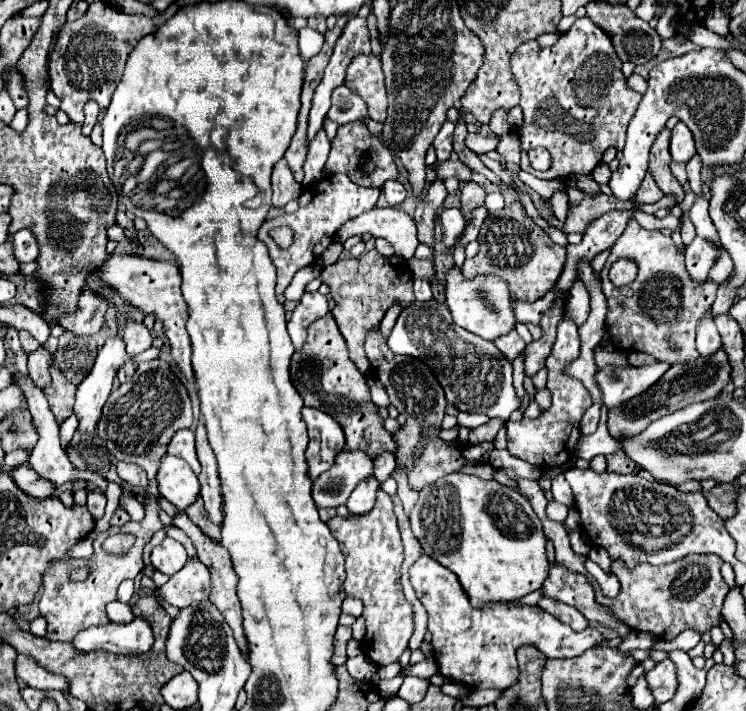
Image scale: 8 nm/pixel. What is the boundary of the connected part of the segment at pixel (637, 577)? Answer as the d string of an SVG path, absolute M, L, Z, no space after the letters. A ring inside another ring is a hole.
M704 554L694 566L682 566L680 562L672 566L652 566L640 564L638 568L622 568L622 564L612 564L614 574L620 580L620 592L616 598L602 596L596 588L596 602L606 606L612 616L636 632L650 632L652 636L670 640L682 630L692 628L696 632L708 632L712 626L720 624L722 596L726 596L728 584L720 576L722 560L714 554Z

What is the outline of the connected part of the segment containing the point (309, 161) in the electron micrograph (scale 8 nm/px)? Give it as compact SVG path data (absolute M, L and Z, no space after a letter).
M320 130L318 136L312 140L310 144L310 150L308 150L308 156L306 156L306 162L304 162L304 182L302 184L314 184L322 178L322 168L326 164L326 158L328 158L328 152L330 152L330 140L326 138L326 132Z

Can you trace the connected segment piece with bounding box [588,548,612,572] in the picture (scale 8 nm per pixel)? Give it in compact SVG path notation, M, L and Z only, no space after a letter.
M592 548L590 554L588 554L588 558L594 560L596 564L600 564L606 572L610 572L610 564L612 564L612 560L610 560L610 556L606 554L606 550L602 550L602 548Z

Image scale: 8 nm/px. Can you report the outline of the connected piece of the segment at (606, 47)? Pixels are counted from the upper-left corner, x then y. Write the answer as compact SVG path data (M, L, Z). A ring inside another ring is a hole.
M588 16L578 18L574 26L552 46L552 48L538 48L536 40L530 40L522 44L512 60L512 74L518 80L522 98L520 106L524 112L524 122L516 130L520 138L522 148L522 170L530 170L538 178L572 178L572 176L588 176L596 168L596 164L602 160L604 152L608 148L616 148L618 152L624 150L624 138L626 138L626 126L630 122L630 116L634 116L642 94L628 90L626 76L622 74L622 62L618 60L610 38L588 20ZM536 146L544 146L552 154L552 168L546 172L536 172L528 162L528 152Z

